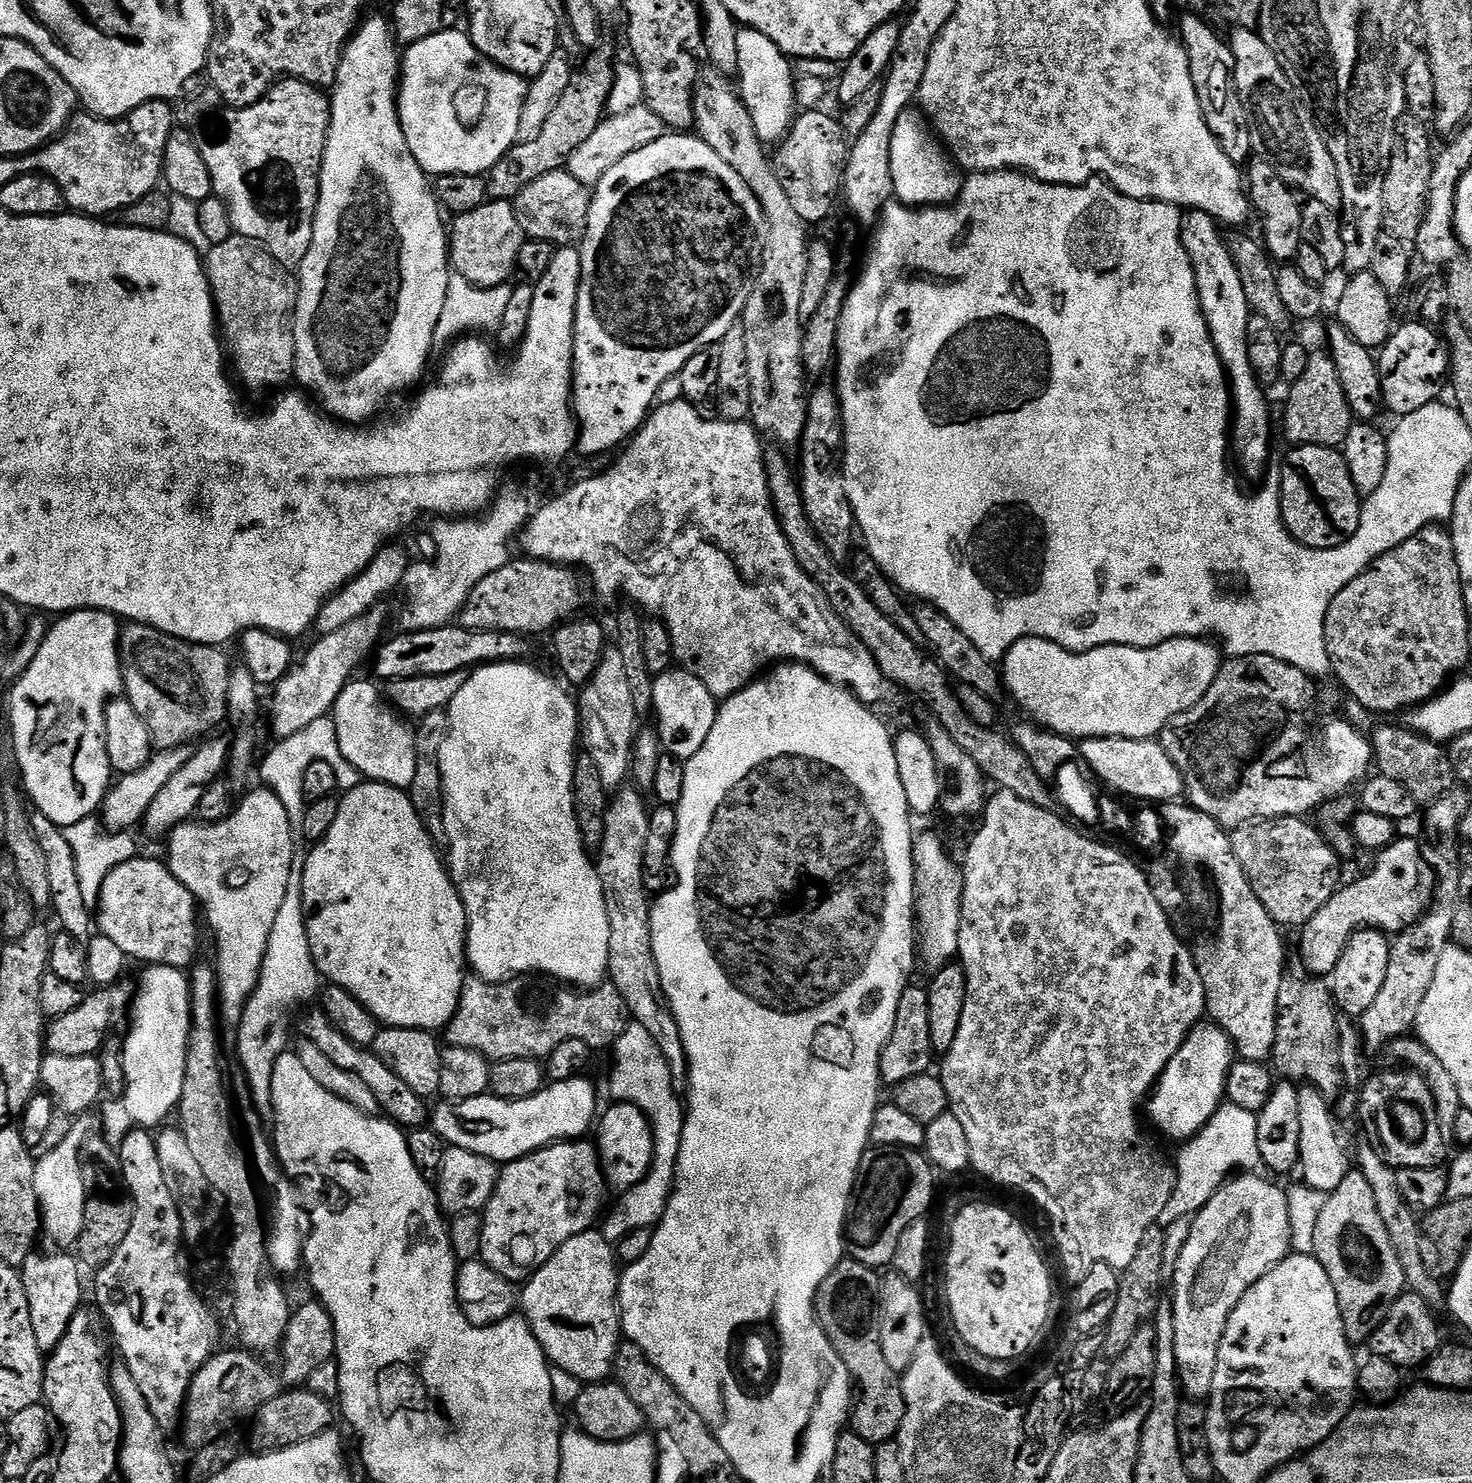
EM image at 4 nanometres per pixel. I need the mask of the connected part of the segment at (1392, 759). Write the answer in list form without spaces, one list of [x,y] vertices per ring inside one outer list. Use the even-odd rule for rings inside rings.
[[[1384,724],[1377,725],[1370,734],[1372,742],[1373,763],[1375,769],[1386,778],[1391,778],[1394,782],[1400,782],[1405,786],[1418,804],[1429,804],[1450,792],[1456,784],[1453,774],[1453,767],[1450,765],[1450,758],[1447,751],[1435,740],[1426,739],[1421,734],[1401,725]]]

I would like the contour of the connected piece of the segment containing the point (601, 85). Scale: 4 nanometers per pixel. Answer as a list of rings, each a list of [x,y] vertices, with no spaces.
[[[597,47],[587,53],[588,61],[572,73],[572,81],[558,98],[554,110],[550,110],[550,118],[546,118],[546,126],[542,126],[542,134],[530,142],[517,142],[510,151],[496,163],[486,174],[488,195],[493,200],[515,201],[517,194],[534,178],[542,178],[542,174],[559,172],[567,165],[570,154],[594,134],[600,121],[606,115],[605,108],[610,98],[611,87],[614,86],[614,57],[604,49]]]

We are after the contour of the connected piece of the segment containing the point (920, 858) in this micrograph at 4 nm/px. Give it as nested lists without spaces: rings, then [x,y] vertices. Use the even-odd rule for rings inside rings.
[[[932,830],[917,831],[912,839],[915,862],[917,923],[920,935],[920,956],[929,971],[943,968],[958,953],[961,926],[961,898],[964,893],[963,867],[950,858],[940,835]]]

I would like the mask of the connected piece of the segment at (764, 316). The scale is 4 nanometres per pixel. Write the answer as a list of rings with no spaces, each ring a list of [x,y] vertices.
[[[701,67],[696,73],[692,105],[696,118],[694,128],[700,139],[708,143],[714,154],[740,172],[740,177],[756,191],[764,208],[764,217],[768,219],[768,236],[764,239],[760,270],[756,273],[756,285],[742,317],[742,327],[746,330],[746,363],[750,369],[750,420],[757,433],[768,435],[780,444],[796,446],[802,438],[808,413],[802,362],[804,324],[800,307],[802,286],[806,286],[810,228],[802,218],[798,218],[794,206],[790,206],[790,198],[786,198],[782,182],[778,182],[769,153],[768,156],[764,153],[765,141],[760,139],[754,118],[750,118],[750,110],[740,99],[737,85],[718,69]]]

